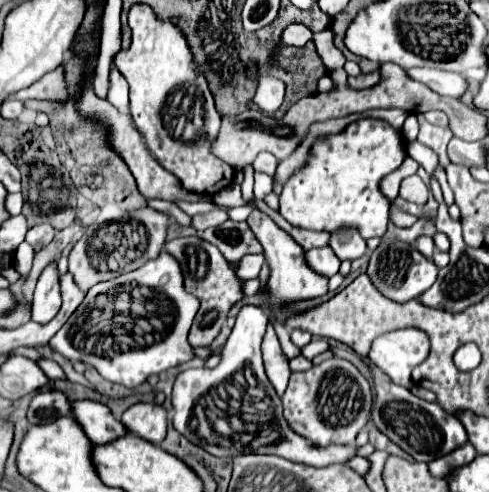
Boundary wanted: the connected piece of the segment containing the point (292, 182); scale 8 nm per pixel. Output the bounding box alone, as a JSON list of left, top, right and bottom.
[280,119,406,239]

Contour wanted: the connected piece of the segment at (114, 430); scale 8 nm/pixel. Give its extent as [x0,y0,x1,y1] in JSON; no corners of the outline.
[72,401,126,445]

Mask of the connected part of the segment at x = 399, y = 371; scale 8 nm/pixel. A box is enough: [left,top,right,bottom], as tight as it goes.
[370,329,428,387]

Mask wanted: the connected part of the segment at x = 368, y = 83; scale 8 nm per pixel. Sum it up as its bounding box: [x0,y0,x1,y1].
[350,69,382,89]

